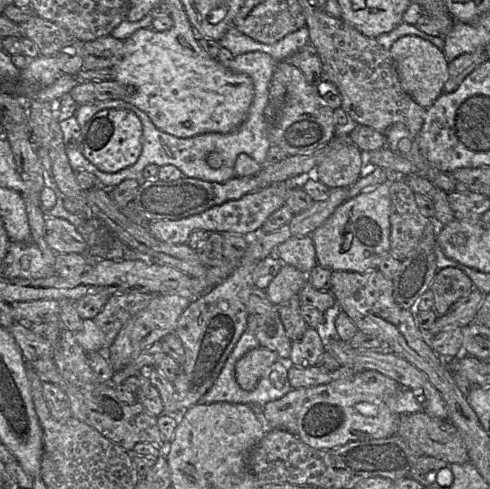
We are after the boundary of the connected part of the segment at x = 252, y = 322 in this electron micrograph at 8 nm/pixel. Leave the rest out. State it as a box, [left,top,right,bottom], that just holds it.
[247,308,292,360]

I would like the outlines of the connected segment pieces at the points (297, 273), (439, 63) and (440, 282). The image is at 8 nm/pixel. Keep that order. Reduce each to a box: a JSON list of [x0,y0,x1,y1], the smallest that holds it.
[[265,264,307,307],[389,35,448,109],[429,267,473,316]]

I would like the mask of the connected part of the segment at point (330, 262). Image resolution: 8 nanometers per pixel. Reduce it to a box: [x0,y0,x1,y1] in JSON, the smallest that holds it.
[310,174,394,273]

